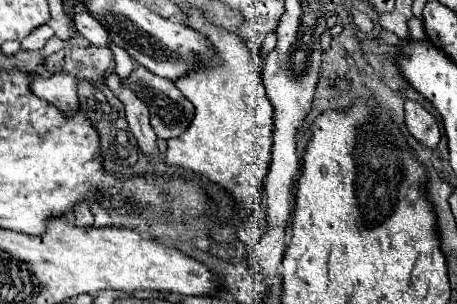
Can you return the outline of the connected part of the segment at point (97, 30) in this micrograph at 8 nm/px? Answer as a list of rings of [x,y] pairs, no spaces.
[[[80,11],[76,17],[74,17],[74,27],[96,47],[104,47],[106,41],[108,41],[108,35],[106,35],[106,29],[88,13],[88,11]]]

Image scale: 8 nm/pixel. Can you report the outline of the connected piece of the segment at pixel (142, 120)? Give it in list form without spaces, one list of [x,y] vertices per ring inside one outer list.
[[[112,73],[106,79],[108,87],[114,91],[114,95],[124,103],[126,107],[126,121],[128,121],[128,131],[134,135],[136,145],[140,147],[140,151],[148,157],[148,159],[156,159],[158,153],[158,137],[150,125],[150,117],[148,117],[148,107],[130,91],[124,89],[120,85],[120,77],[116,73]]]

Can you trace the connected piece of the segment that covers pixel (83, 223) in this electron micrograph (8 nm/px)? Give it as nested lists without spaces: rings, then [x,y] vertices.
[[[79,203],[74,208],[75,224],[80,227],[91,227],[94,217],[86,203]]]

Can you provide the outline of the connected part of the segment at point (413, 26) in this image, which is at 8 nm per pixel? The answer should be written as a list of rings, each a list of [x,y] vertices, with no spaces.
[[[412,17],[412,19],[408,21],[408,29],[410,29],[410,35],[412,35],[416,41],[426,41],[426,39],[428,39],[428,37],[426,37],[426,31],[424,31],[424,23],[422,23],[420,19]]]

